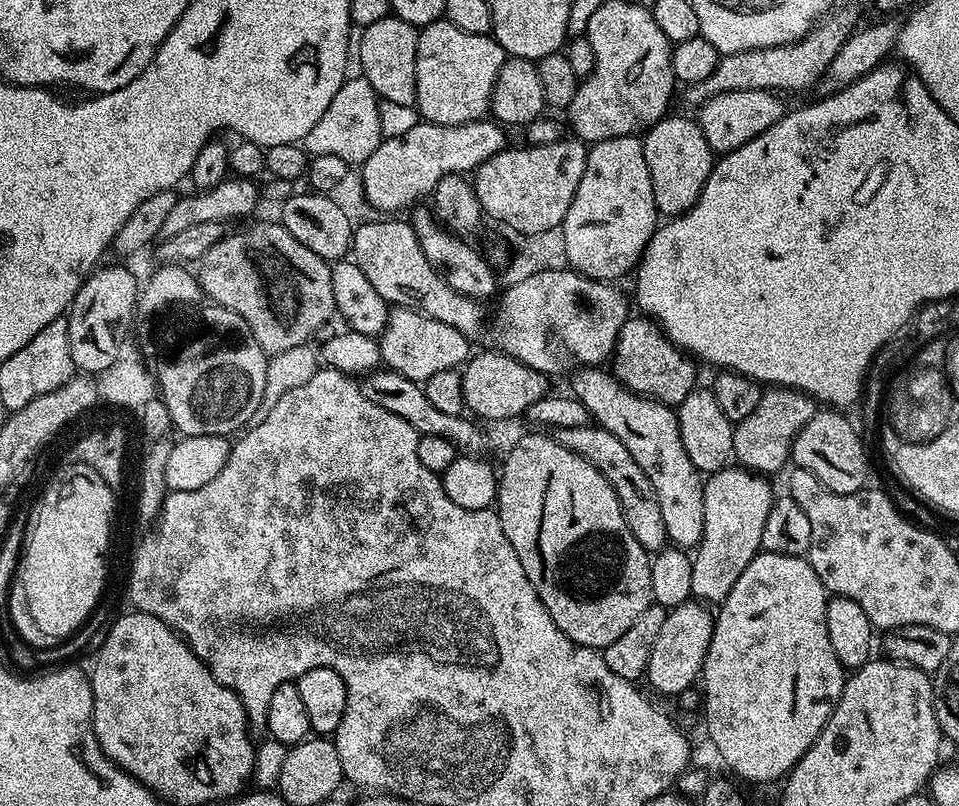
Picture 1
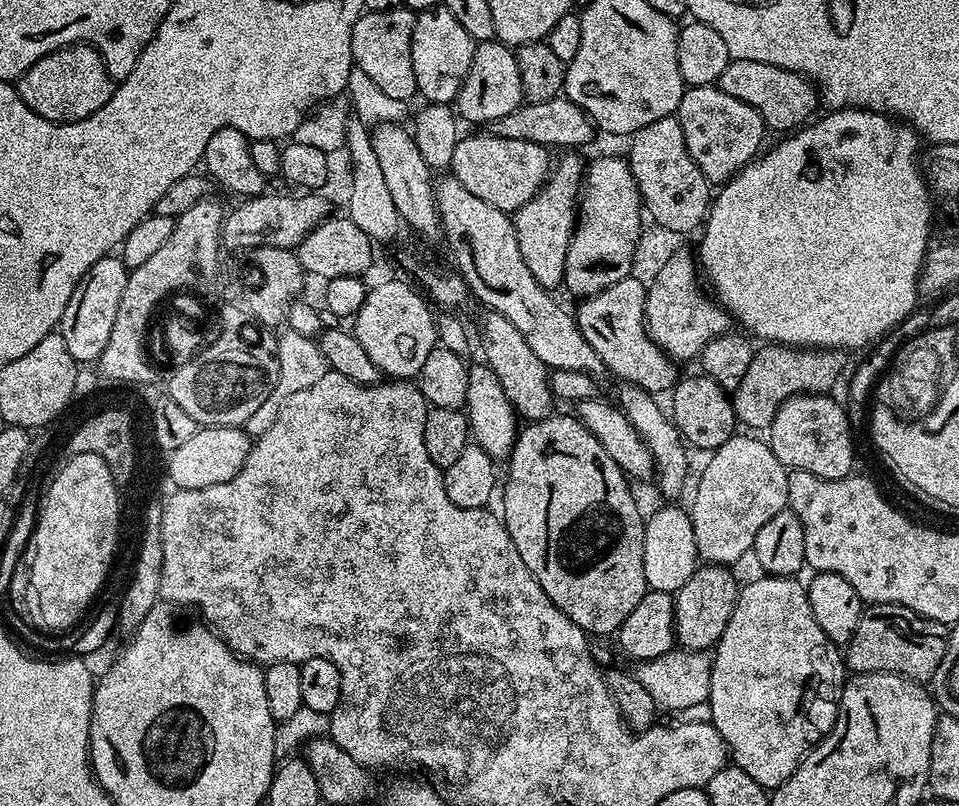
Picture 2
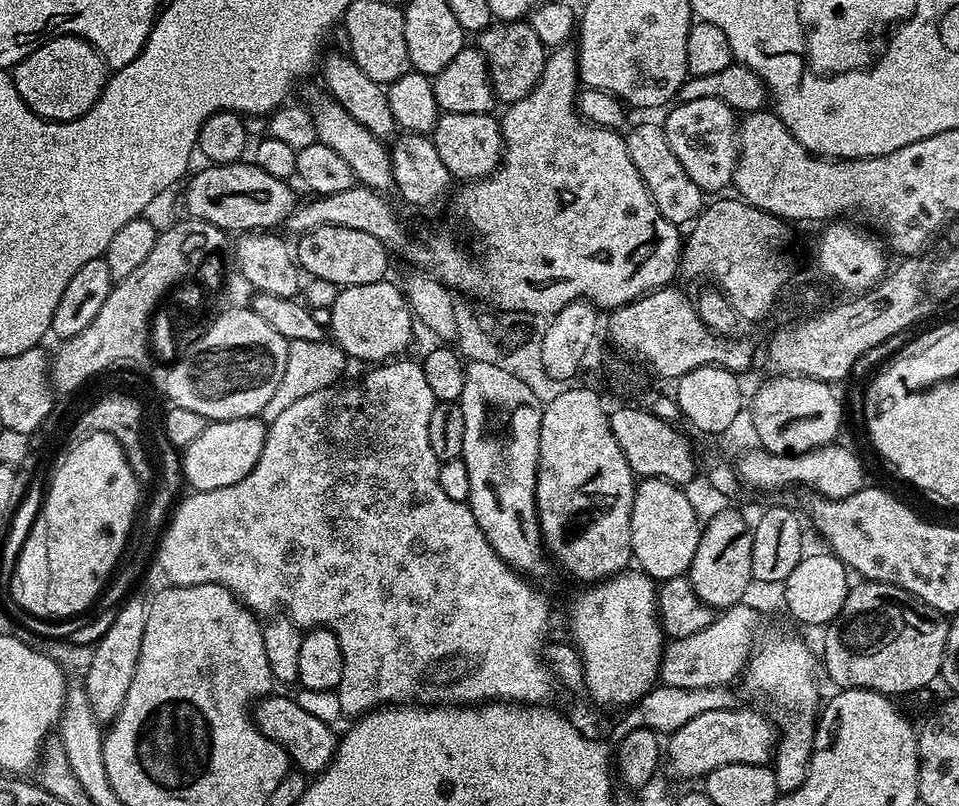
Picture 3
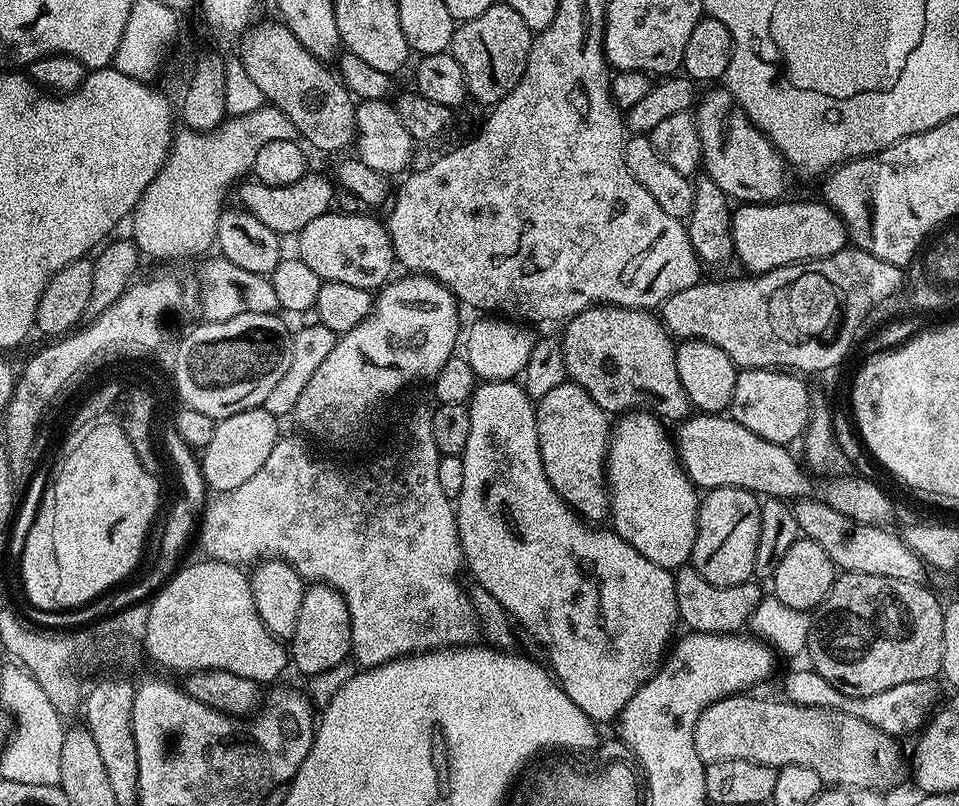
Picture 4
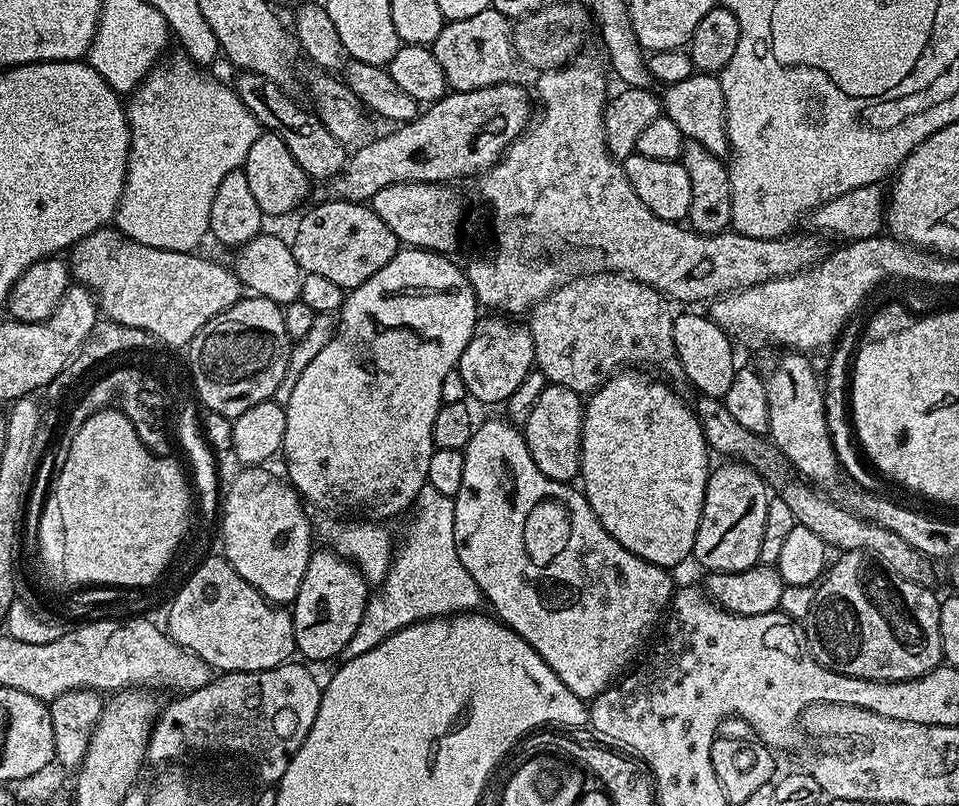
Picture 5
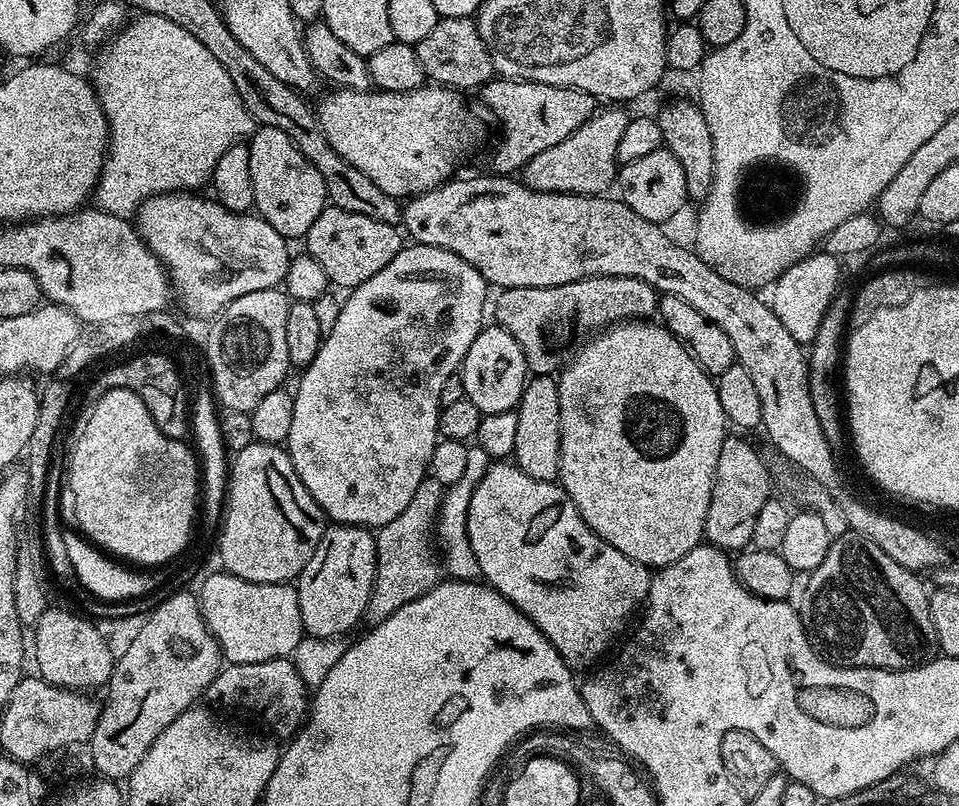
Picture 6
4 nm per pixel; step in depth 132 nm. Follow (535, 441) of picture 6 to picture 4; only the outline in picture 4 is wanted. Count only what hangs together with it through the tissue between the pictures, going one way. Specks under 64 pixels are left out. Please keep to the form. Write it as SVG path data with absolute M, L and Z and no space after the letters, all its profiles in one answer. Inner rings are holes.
M565 382L554 386L536 404L538 450L550 486L588 522L604 522L610 516L606 465L610 439L610 416L582 390Z

